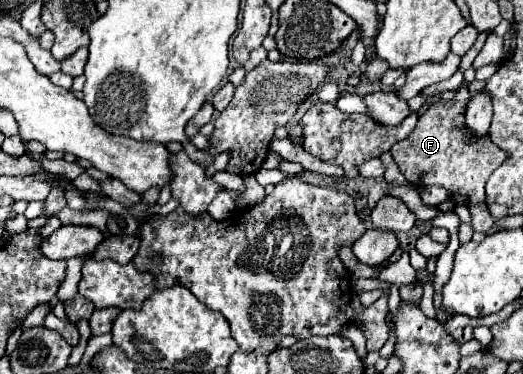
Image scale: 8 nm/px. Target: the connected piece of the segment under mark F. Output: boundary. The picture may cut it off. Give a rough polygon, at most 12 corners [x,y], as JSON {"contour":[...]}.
{"contour":[[467,86],[437,100],[391,148],[409,184],[467,198],[473,230],[495,220],[485,182],[507,154],[467,138]]}

